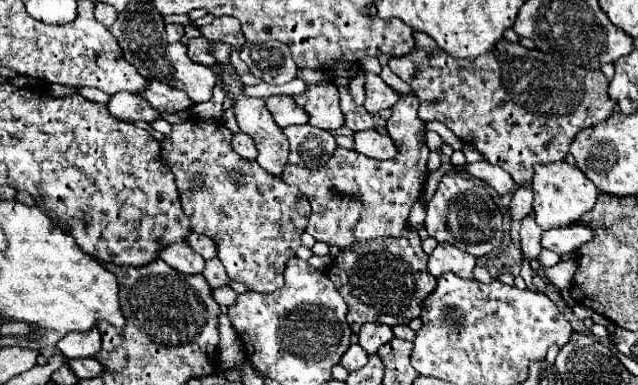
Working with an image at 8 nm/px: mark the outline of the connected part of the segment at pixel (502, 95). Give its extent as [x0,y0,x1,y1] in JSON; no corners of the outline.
[389,31,617,185]

